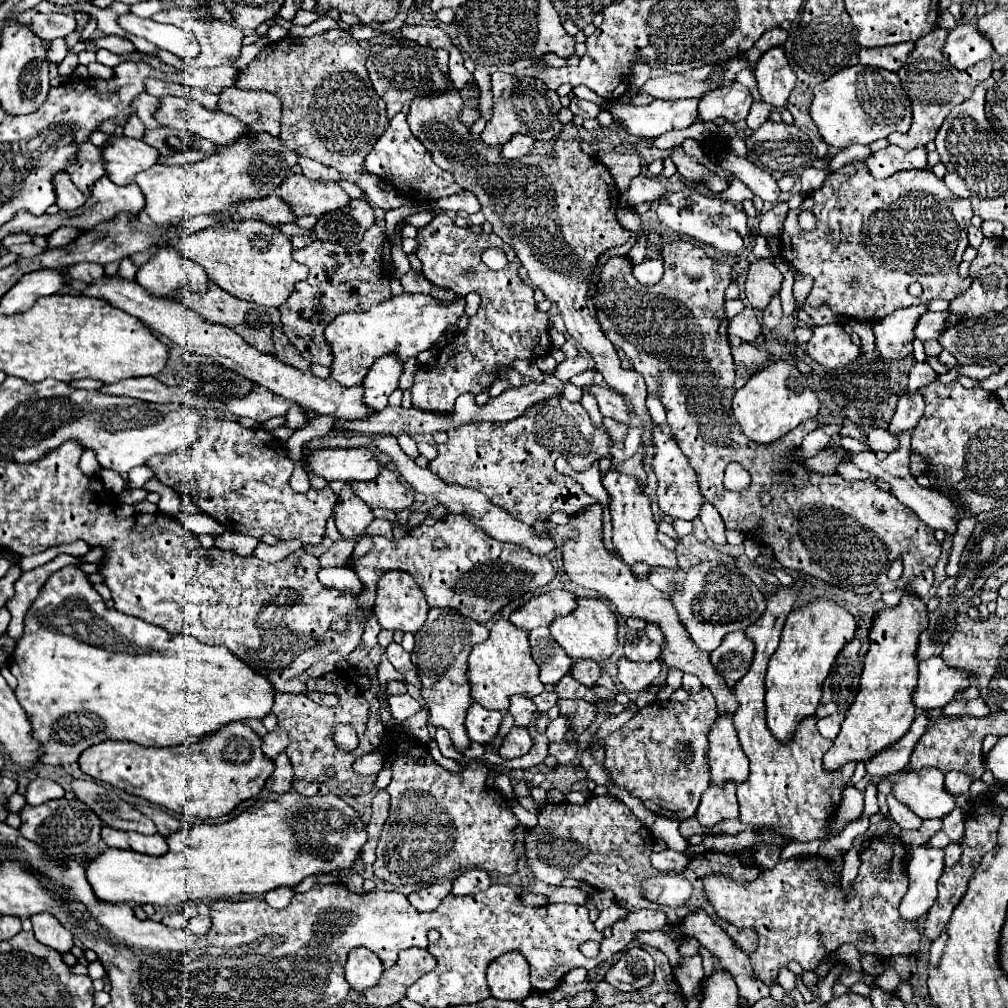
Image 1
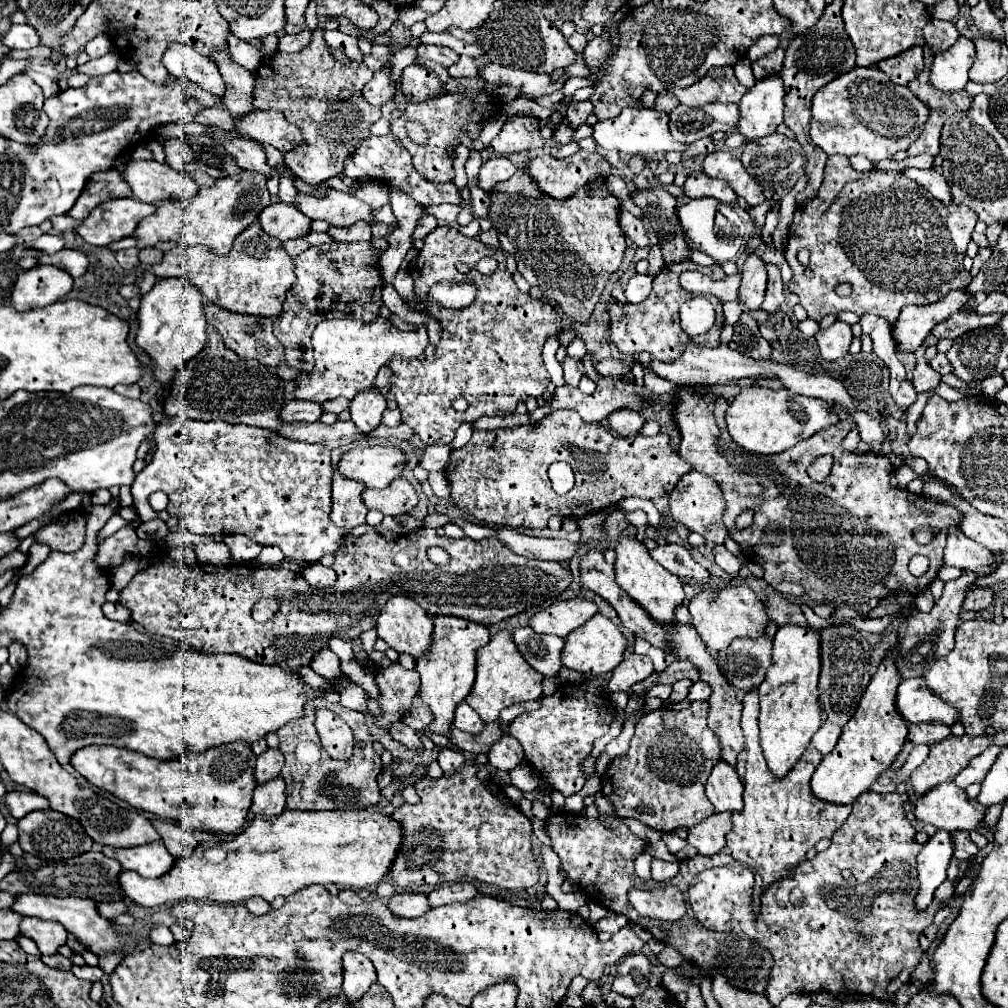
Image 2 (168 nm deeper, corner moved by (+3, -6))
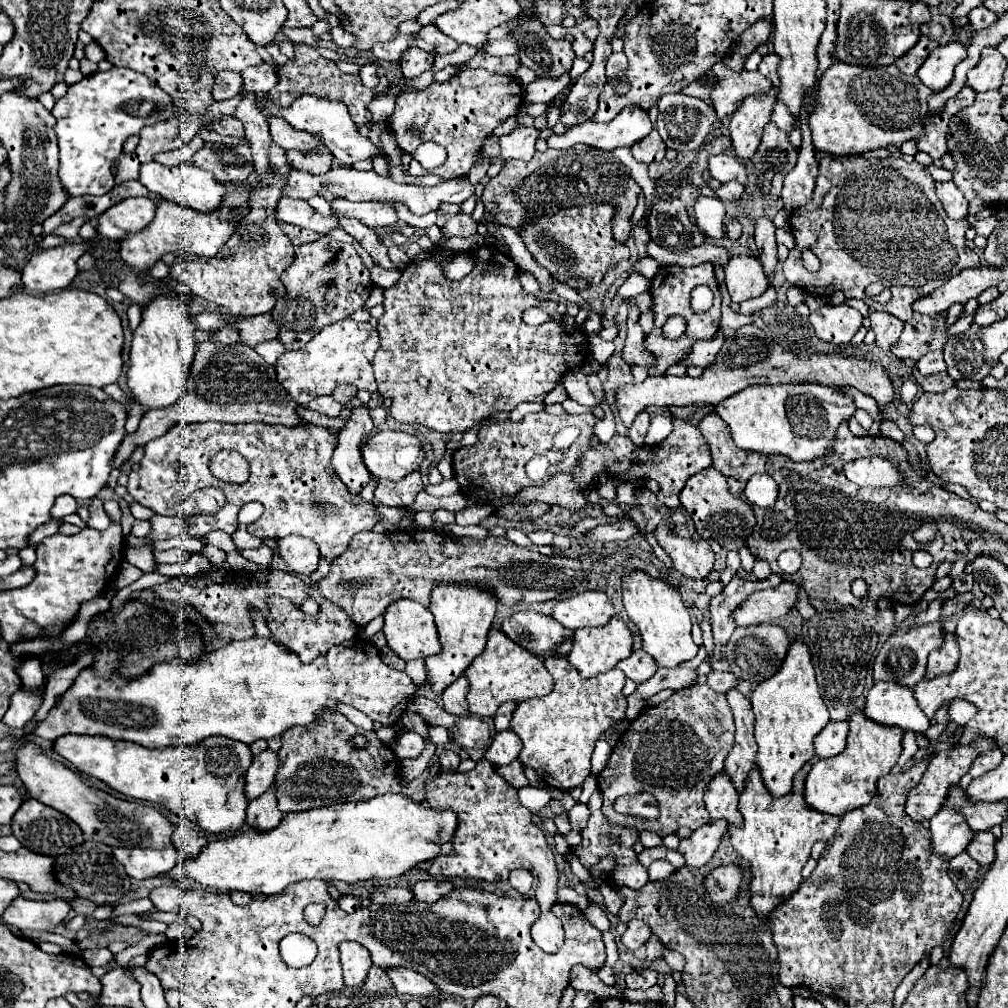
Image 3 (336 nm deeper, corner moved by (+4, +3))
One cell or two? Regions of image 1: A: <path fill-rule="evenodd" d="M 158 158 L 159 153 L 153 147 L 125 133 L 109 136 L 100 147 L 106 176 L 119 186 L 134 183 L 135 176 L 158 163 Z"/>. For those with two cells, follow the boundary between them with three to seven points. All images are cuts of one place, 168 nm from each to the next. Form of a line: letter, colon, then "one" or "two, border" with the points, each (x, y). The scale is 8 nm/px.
A: one

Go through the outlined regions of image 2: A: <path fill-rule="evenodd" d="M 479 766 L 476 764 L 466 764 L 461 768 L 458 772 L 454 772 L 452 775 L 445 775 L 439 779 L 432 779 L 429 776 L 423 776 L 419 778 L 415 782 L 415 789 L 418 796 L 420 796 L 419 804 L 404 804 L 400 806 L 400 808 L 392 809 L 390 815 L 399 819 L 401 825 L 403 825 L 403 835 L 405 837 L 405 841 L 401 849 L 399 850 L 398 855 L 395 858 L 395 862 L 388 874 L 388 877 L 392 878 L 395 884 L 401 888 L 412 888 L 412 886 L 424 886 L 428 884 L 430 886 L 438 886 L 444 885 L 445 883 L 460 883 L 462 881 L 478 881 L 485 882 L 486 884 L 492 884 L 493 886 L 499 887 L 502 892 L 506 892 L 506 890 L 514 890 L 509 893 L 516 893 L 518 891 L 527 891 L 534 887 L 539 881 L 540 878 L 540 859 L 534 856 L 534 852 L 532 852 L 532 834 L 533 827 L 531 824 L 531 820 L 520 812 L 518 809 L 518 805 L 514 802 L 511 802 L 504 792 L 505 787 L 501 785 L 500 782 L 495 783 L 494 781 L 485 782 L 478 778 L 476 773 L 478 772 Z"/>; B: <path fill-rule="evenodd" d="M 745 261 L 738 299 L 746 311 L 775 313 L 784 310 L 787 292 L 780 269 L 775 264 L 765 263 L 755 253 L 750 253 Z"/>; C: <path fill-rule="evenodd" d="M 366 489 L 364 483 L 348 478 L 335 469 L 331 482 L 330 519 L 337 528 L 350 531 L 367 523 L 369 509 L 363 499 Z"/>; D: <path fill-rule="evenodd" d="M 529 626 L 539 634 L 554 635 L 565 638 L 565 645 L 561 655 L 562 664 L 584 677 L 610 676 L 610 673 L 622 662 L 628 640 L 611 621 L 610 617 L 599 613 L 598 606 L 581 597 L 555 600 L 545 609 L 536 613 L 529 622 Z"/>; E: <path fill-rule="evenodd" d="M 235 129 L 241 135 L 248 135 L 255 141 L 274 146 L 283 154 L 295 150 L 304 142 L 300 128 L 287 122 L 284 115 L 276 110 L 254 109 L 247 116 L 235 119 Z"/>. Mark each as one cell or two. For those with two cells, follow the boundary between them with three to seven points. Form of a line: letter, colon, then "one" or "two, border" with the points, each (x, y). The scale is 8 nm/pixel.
A: one
B: two, border (765, 263), (766, 287), (760, 310)
C: one
D: two, border (598, 613), (581, 625), (564, 637)
E: one

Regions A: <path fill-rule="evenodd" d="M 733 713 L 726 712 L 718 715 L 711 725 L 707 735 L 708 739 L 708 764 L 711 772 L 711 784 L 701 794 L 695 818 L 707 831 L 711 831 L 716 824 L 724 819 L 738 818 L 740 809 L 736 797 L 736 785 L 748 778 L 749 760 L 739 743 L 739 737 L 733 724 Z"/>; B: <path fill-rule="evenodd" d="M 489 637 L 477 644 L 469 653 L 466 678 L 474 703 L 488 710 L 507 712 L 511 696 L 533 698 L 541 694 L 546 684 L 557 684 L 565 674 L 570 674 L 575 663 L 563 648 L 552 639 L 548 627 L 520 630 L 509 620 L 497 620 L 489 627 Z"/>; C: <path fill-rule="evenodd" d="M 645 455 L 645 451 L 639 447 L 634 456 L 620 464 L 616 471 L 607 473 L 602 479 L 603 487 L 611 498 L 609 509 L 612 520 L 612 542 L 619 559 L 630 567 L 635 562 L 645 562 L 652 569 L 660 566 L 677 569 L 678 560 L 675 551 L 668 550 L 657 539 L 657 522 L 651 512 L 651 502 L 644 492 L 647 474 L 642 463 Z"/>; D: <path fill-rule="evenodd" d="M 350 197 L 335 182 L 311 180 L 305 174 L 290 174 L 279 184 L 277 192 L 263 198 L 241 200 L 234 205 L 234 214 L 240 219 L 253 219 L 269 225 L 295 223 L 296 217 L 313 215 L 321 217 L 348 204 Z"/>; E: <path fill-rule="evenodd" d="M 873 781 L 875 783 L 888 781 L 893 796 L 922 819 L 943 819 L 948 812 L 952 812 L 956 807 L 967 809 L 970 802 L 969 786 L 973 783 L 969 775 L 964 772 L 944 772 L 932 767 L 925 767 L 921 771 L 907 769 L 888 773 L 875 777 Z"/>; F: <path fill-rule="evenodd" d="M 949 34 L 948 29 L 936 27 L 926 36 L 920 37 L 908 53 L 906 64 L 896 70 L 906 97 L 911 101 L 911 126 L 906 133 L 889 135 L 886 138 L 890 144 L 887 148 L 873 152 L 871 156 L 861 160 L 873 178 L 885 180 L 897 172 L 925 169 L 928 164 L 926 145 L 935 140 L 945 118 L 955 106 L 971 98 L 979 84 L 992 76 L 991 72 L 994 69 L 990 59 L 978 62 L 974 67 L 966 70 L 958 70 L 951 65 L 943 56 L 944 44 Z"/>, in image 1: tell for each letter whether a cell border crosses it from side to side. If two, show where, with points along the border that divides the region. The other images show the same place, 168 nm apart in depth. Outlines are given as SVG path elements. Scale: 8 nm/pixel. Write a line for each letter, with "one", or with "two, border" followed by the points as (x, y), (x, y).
A: two, border (712, 783), (722, 784), (730, 779), (736, 784)
B: two, border (529, 631), (527, 638), (530, 653), (543, 685)
C: two, border (616, 471), (634, 475), (643, 486)
D: two, border (277, 192), (286, 204), (296, 216)
E: two, border (945, 772), (943, 774), (943, 787), (951, 795), (968, 796)
F: two, border (890, 145), (899, 145), (907, 149), (919, 145), (925, 146)

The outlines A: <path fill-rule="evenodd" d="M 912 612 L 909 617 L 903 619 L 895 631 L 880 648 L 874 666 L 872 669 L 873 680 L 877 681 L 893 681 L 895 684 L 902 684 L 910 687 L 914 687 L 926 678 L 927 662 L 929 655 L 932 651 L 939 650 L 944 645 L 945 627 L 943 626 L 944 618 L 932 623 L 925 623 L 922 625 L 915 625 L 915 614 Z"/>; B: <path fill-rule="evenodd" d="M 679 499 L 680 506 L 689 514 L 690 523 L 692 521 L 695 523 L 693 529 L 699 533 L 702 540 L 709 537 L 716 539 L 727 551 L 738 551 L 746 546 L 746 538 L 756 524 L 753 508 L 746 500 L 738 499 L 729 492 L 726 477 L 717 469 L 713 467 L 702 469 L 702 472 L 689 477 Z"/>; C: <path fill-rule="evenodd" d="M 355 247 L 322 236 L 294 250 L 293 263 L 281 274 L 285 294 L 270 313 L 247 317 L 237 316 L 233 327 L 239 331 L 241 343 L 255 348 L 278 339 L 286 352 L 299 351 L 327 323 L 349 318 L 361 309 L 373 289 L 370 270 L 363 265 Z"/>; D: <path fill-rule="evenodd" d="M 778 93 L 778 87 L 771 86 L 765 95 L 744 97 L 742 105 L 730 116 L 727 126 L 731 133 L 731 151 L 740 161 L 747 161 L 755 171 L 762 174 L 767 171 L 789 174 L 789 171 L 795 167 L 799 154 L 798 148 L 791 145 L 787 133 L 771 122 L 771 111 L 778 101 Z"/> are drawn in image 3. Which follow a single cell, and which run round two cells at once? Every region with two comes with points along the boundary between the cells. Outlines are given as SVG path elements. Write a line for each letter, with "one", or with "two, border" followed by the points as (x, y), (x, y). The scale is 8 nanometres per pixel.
A: one
B: one
C: two, border (271, 312), (270, 315), (278, 329), (277, 338)
D: two, border (770, 122), (763, 128), (758, 146), (747, 161)

